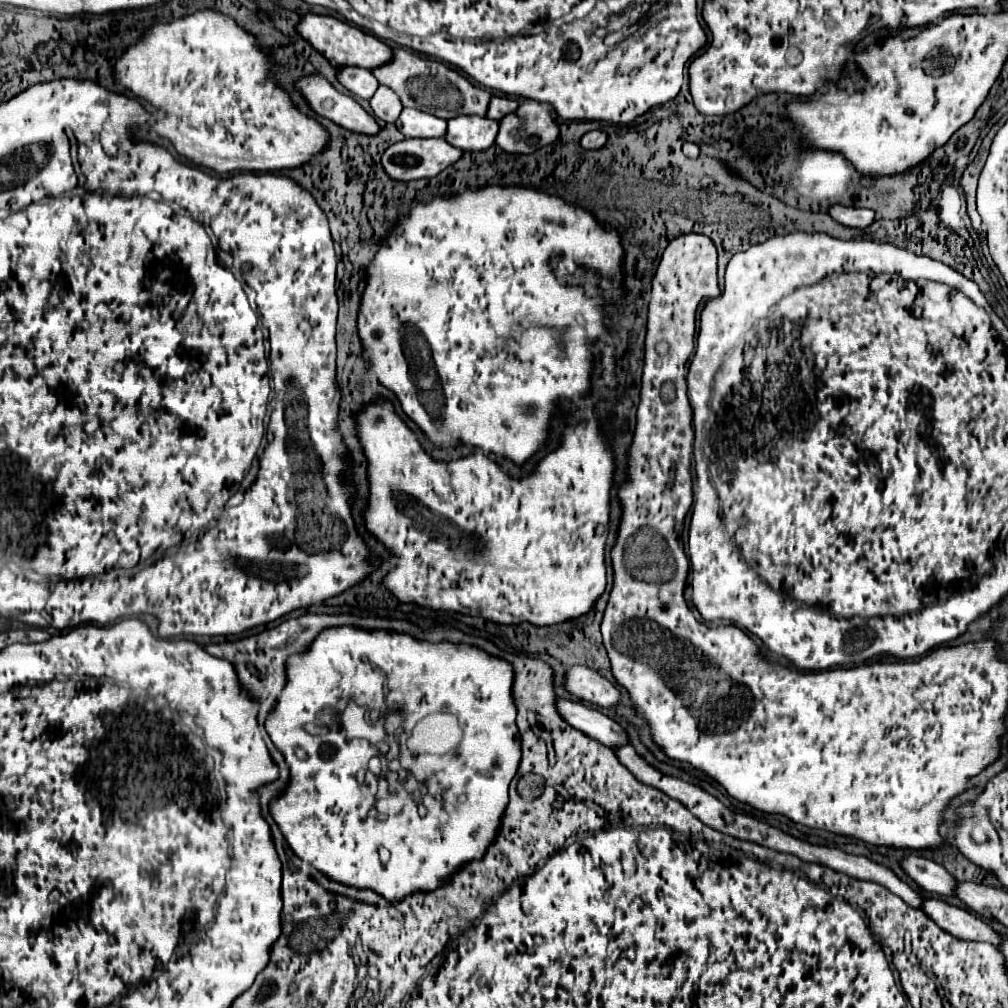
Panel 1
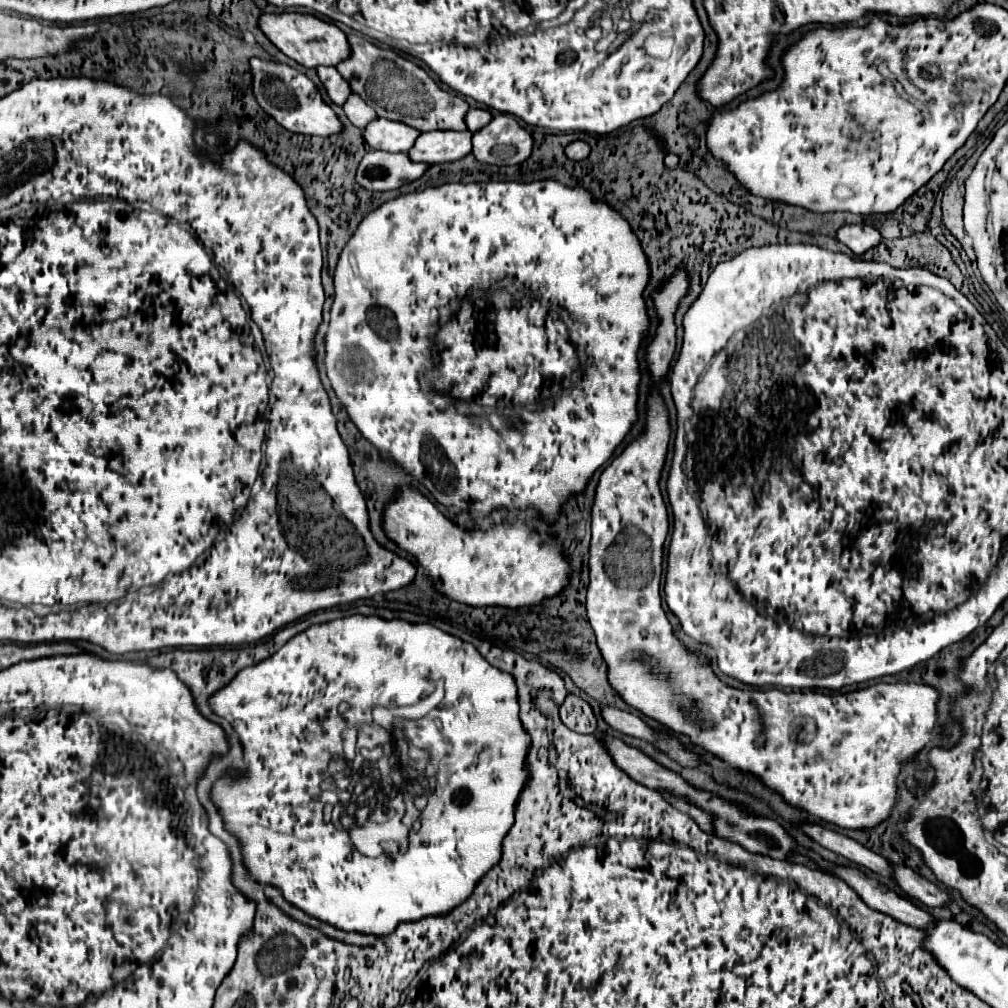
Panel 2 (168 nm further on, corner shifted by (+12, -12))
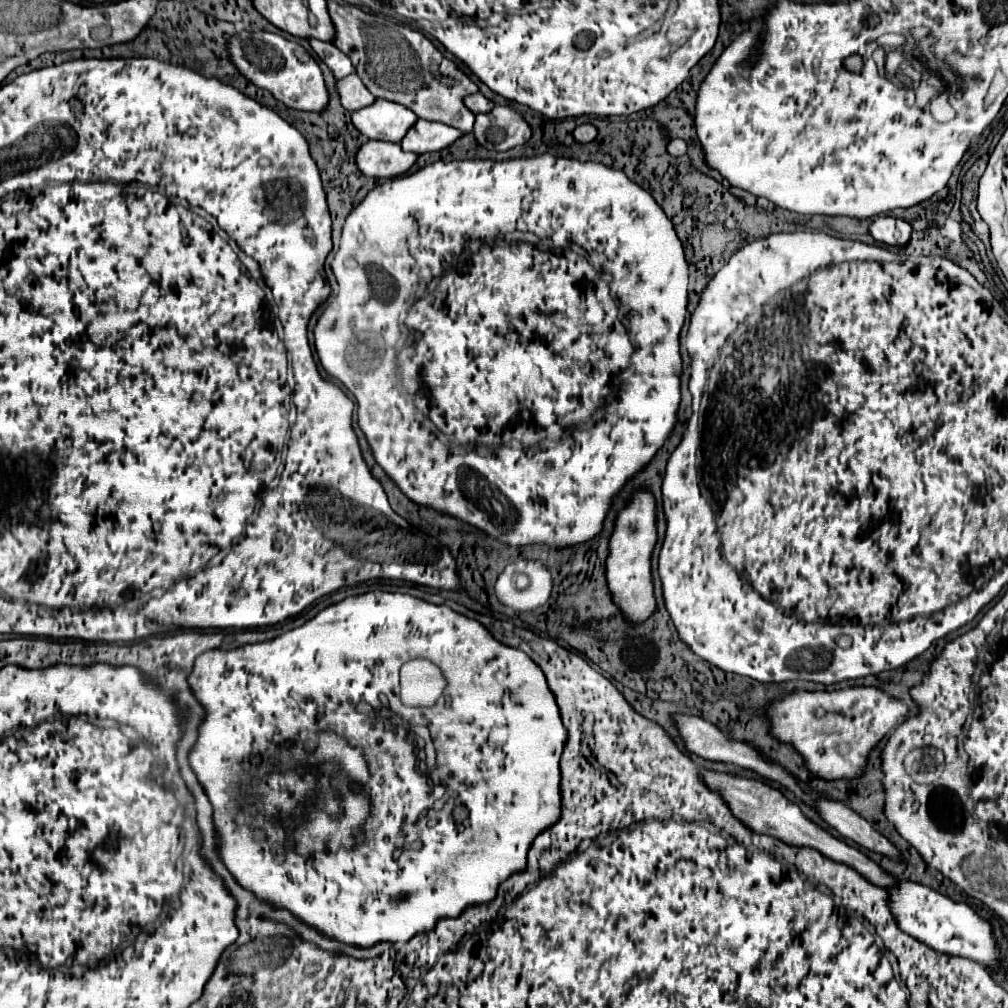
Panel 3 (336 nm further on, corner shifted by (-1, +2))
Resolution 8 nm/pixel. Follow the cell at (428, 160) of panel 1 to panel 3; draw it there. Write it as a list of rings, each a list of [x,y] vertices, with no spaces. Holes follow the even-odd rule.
[[[368,140],[356,152],[356,166],[364,176],[396,178],[404,174],[414,162],[416,154],[404,152],[400,144],[384,140]]]

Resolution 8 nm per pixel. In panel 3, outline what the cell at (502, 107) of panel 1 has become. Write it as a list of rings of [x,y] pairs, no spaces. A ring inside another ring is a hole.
[[[482,94],[466,96],[466,98],[464,98],[464,104],[466,104],[466,108],[468,108],[470,112],[474,112],[474,114],[478,114],[478,112],[490,112],[490,110],[494,108],[494,104],[492,104],[486,96],[482,96]]]

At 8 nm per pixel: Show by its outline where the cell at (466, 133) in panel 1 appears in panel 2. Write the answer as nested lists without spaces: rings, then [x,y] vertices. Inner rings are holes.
[[[469,130],[423,132],[409,150],[409,158],[413,158],[415,162],[429,162],[429,164],[461,160],[471,152],[471,136],[473,134]]]

